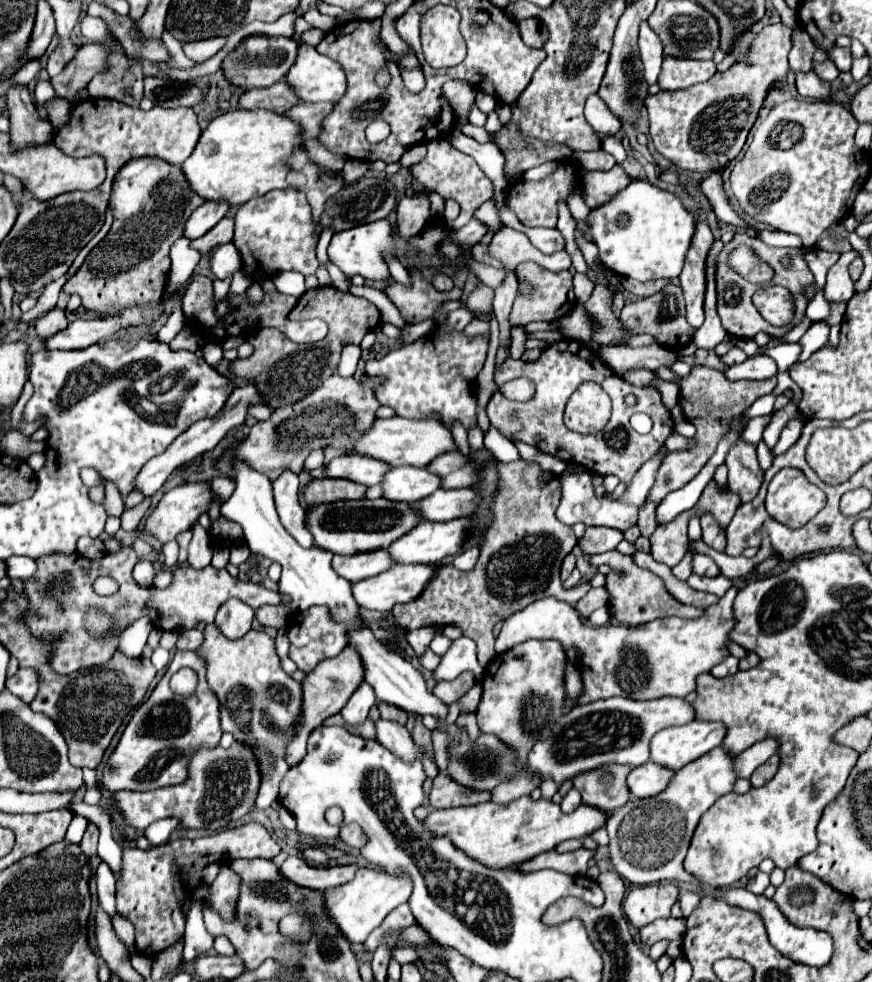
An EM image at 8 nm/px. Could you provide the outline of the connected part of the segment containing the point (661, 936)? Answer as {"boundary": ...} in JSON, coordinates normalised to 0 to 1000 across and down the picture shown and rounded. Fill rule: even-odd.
{"boundary":[[[753,936],[747,942],[740,942],[735,948],[735,958],[747,964],[753,958],[774,958],[786,952],[786,936]]]}

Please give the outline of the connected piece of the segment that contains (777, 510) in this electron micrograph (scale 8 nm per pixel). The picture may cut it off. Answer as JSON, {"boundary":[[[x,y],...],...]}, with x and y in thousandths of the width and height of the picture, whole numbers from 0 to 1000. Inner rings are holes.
{"boundary":[[[898,476],[882,492],[877,516],[893,533],[919,539],[946,516],[946,502],[928,492],[919,478]]]}

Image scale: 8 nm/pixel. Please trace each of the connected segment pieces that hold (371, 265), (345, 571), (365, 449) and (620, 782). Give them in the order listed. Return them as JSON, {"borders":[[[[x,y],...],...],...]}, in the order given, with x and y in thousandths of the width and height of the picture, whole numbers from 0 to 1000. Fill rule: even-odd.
{"borders":[[[[437,223],[437,225],[423,227],[423,229],[412,229],[412,231],[391,235],[391,237],[382,237],[382,243],[380,243],[377,252],[375,252],[375,258],[377,258],[377,264],[398,282],[414,280],[414,282],[419,282],[423,286],[442,286],[442,284],[446,284],[446,274],[444,274],[444,268],[439,264],[439,258],[451,260],[455,243],[458,241],[453,239],[453,231],[444,223]]],[[[442,559],[428,561],[428,563],[409,563],[409,565],[382,565],[382,581],[386,581],[393,590],[400,594],[428,588],[437,581],[444,581],[451,577],[451,569]]],[[[448,425],[448,427],[430,427],[423,439],[419,439],[412,449],[405,453],[407,463],[428,465],[432,469],[442,469],[446,476],[487,476],[494,471],[501,463],[510,459],[522,459],[522,451],[517,445],[517,439],[501,431],[499,427],[462,427],[462,425]]],[[[700,778],[685,785],[666,787],[664,791],[657,793],[659,803],[666,808],[666,814],[675,822],[685,822],[692,828],[703,828],[708,822],[717,820],[721,814],[721,803],[717,799],[717,791],[724,781],[719,779]],[[692,787],[703,790],[703,795],[698,799],[689,797]]]]}

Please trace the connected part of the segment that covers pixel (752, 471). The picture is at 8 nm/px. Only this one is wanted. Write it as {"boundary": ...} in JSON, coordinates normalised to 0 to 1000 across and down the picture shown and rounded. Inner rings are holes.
{"boundary":[[[847,445],[831,465],[836,476],[836,498],[847,504],[850,512],[859,512],[875,492],[875,480],[870,478],[866,457],[868,453]]]}

